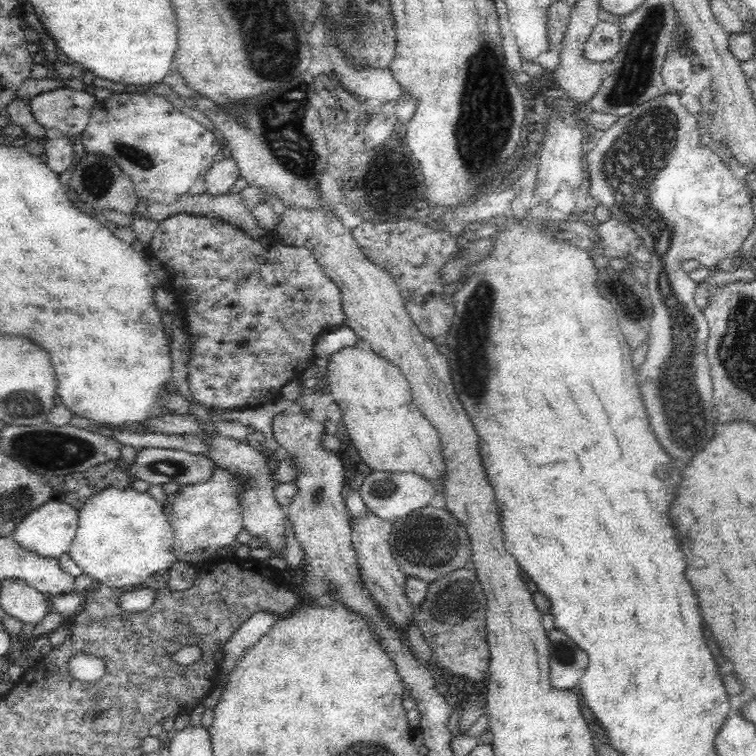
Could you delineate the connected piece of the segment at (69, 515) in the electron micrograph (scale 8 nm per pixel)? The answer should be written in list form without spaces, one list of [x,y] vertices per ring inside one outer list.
[[[54,499],[39,505],[34,512],[27,514],[11,534],[13,539],[26,550],[43,557],[59,559],[62,554],[68,554],[74,540],[79,523],[78,511],[69,504]]]

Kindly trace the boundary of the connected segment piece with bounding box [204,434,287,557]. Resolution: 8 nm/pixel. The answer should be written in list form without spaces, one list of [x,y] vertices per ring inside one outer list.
[[[204,434],[204,440],[210,444],[210,452],[204,453],[208,459],[213,460],[215,466],[230,471],[239,482],[243,483],[243,492],[239,494],[239,503],[242,507],[243,523],[245,529],[252,534],[252,537],[262,539],[262,546],[270,549],[271,556],[281,556],[286,549],[286,521],[287,513],[278,504],[275,497],[274,482],[270,469],[267,465],[267,458],[245,440],[232,439],[214,435],[212,438]]]

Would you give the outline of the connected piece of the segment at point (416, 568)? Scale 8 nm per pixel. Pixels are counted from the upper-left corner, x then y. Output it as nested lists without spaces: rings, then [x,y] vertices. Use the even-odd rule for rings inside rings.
[[[426,505],[417,511],[393,522],[389,545],[402,573],[408,577],[418,577],[424,583],[434,583],[450,572],[468,567],[471,560],[471,540],[466,529],[445,507]]]

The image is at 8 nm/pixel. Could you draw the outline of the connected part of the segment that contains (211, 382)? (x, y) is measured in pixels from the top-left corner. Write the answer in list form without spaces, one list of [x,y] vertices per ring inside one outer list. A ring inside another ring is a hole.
[[[188,213],[175,214],[166,217],[158,226],[151,243],[148,245],[156,257],[163,265],[168,266],[168,270],[174,272],[174,292],[176,302],[182,304],[188,320],[188,330],[192,334],[192,352],[188,363],[187,381],[191,396],[205,407],[233,408],[236,411],[243,411],[245,408],[256,408],[258,404],[264,405],[276,400],[281,394],[281,388],[287,382],[298,380],[303,372],[310,366],[310,358],[315,355],[314,345],[318,336],[328,329],[346,326],[346,315],[343,311],[341,292],[339,286],[325,273],[325,269],[318,264],[314,253],[307,248],[293,246],[282,246],[282,243],[274,244],[272,238],[264,240],[252,240],[248,234],[242,234],[238,228],[232,228],[220,222],[216,218],[204,218]]]

